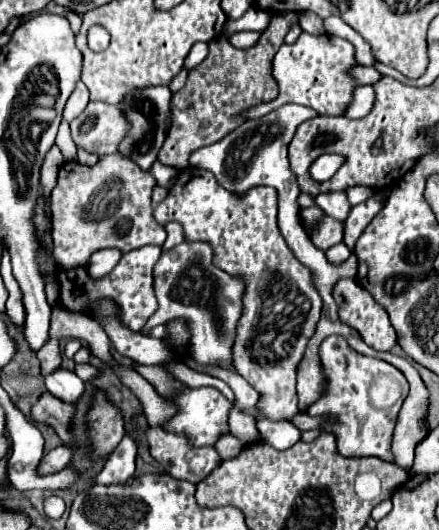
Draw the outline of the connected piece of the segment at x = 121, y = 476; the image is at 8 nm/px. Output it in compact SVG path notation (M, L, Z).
M124 434L122 442L108 456L104 468L92 478L92 484L124 484L136 470L136 444Z

